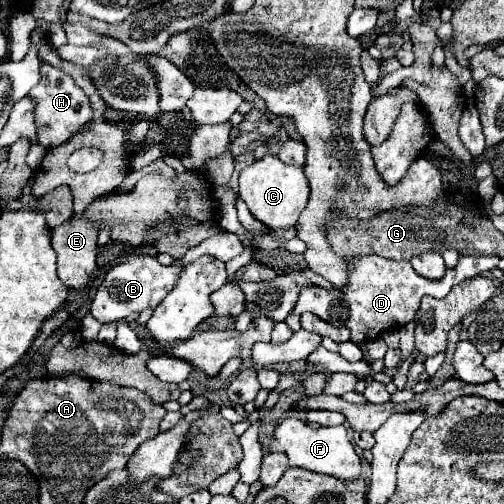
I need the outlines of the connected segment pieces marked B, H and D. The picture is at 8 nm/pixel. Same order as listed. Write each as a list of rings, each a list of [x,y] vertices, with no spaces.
[[[133,256],[125,262],[115,264],[107,270],[105,280],[97,288],[97,294],[91,302],[91,316],[99,322],[117,322],[127,318],[133,312],[141,312],[147,306],[157,306],[159,300],[165,298],[165,294],[171,290],[179,274],[179,266],[161,266],[157,262],[157,256]]]
[[[41,64],[41,80],[31,88],[29,96],[37,102],[35,106],[35,126],[39,132],[39,142],[45,148],[53,148],[75,136],[85,124],[91,122],[93,108],[87,94],[73,82],[73,78],[51,64]]]
[[[461,254],[459,256],[459,262],[457,266],[453,268],[447,268],[445,276],[439,278],[439,280],[427,280],[423,276],[419,276],[413,268],[411,268],[411,262],[409,260],[403,260],[403,262],[397,262],[397,260],[387,260],[383,256],[361,256],[361,258],[347,258],[347,264],[349,264],[349,282],[345,288],[323,288],[323,286],[311,286],[311,288],[303,288],[303,292],[299,294],[299,300],[293,308],[295,314],[303,314],[303,312],[313,312],[317,314],[319,318],[327,320],[329,324],[335,324],[337,328],[349,328],[351,332],[351,342],[355,344],[361,344],[361,342],[367,342],[367,340],[373,340],[373,338],[379,338],[385,330],[397,330],[397,328],[403,328],[407,322],[413,320],[415,316],[415,310],[419,308],[419,302],[423,296],[433,296],[433,298],[443,298],[447,296],[447,292],[455,286],[455,284],[461,284],[465,278],[471,278],[471,276],[477,276],[481,272],[487,272],[487,270],[493,270],[497,268],[499,264],[499,256],[491,254],[491,256],[475,256],[475,254]]]

